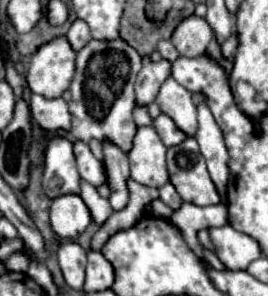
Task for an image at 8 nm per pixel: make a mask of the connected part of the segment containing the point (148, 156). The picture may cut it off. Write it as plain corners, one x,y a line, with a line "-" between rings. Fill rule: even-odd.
153,125
139,127
133,139
133,149
129,151
131,179
147,187
165,185
169,181
165,153
167,147
159,139
155,127

